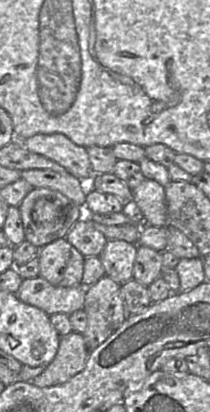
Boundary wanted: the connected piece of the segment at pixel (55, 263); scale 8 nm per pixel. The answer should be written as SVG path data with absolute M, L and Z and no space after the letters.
M59 238L39 251L39 275L53 285L82 285L85 257L66 238Z

